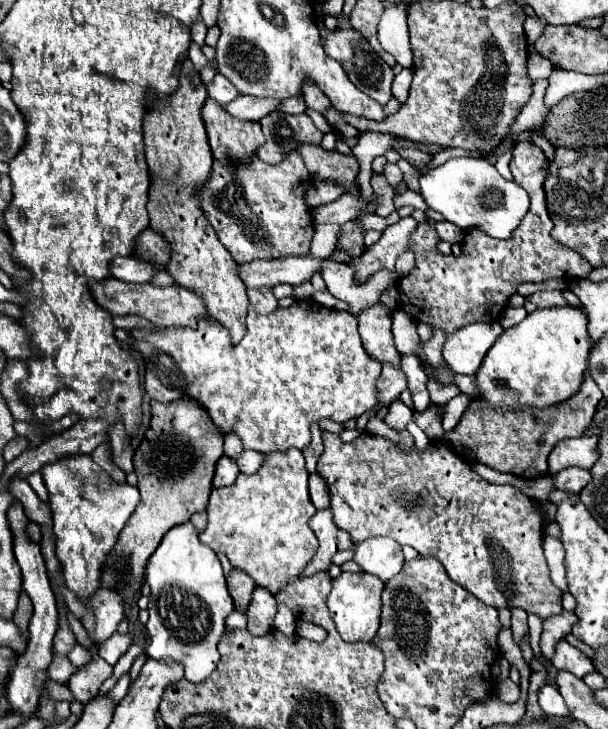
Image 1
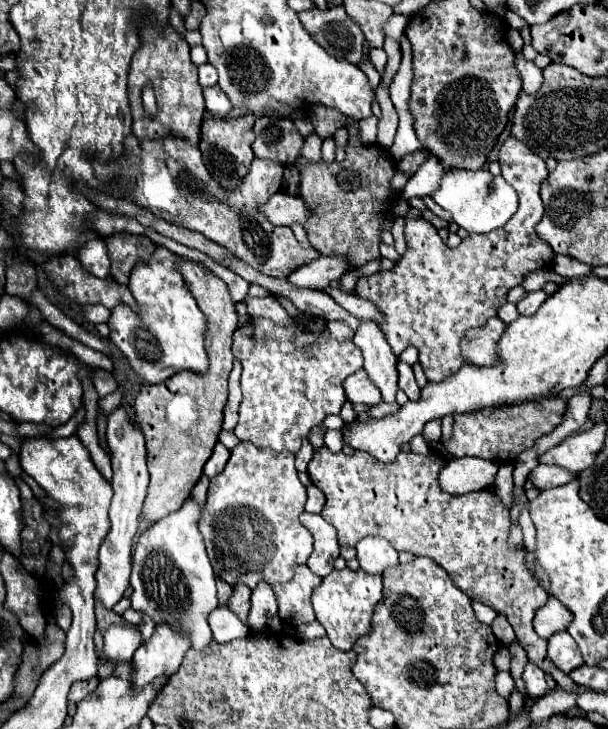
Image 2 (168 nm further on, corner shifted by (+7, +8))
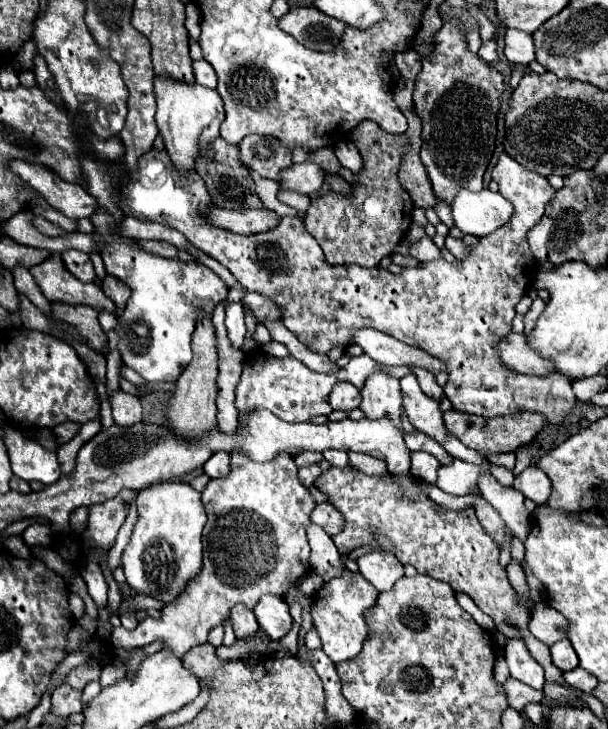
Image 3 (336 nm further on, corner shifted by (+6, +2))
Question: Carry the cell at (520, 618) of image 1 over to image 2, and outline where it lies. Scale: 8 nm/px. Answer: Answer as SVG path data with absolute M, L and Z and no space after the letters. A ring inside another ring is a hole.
M514 640L510 646L508 646L508 650L510 650L510 656L512 656L512 668L510 668L510 674L512 674L512 678L516 680L516 688L526 696L526 690L524 690L524 682L522 682L522 670L524 670L524 666L526 666L526 662L528 662L528 656L526 656L526 652L524 652L524 648L520 646L520 642L518 640Z

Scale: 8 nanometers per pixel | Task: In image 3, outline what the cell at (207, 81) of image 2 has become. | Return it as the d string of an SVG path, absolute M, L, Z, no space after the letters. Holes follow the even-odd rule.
M205 60L193 62L193 76L195 76L195 82L197 82L197 84L207 86L207 88L217 88L215 70L213 70L213 66L207 64Z

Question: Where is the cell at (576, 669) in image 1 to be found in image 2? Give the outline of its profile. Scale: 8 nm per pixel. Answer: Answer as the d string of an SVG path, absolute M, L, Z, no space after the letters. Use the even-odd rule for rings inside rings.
M558 632L548 640L548 658L566 674L584 664L584 658L578 650L580 648L568 632Z

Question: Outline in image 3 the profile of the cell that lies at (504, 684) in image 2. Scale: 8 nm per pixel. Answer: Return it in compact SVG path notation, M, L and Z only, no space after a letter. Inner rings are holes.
M509 678L505 684L505 690L507 690L507 698L509 698L509 706L515 708L515 710L523 710L525 704L529 702L541 702L543 698L543 692L541 690L533 690L525 684L521 684L519 680L515 678Z

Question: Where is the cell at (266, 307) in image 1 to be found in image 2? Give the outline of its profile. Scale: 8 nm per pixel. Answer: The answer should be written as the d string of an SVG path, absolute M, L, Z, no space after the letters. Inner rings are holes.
M246 296L244 304L246 304L250 316L264 316L264 318L274 320L276 324L288 324L290 322L288 312L276 302L274 296L266 296L266 298L250 298L250 296Z

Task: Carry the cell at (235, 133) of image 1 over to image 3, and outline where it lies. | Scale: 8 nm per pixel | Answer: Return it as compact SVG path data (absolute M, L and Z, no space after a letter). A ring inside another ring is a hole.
M223 138L213 140L213 160L197 160L197 174L205 180L209 196L215 206L227 210L245 210L245 208L263 208L259 196L255 194L255 184L247 172L247 168L239 160L239 148L227 144Z

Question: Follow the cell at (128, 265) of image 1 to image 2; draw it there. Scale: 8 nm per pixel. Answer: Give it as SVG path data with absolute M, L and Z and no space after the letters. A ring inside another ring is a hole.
M102 238L88 240L76 254L82 268L98 278L110 278L110 262L108 262L108 250Z

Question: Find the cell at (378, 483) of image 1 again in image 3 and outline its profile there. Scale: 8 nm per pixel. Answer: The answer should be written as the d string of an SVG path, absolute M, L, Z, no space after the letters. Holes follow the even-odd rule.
M331 468L323 472L317 478L315 486L319 486L319 490L331 498L331 504L345 516L343 532L333 536L337 550L341 554L347 554L363 544L373 544L381 550L381 546L373 538L373 532L387 536L395 544L395 556L403 564L413 564L419 574L427 574L431 578L447 582L455 592L469 594L471 600L495 622L509 622L519 626L525 634L523 640L529 652L543 666L545 678L549 682L563 680L561 670L551 662L549 646L539 642L527 630L531 608L517 604L515 590L507 580L507 572L499 566L499 548L485 534L483 526L475 516L475 510L469 508L455 522L445 522L437 514L437 504L421 492L423 484L425 482L417 480L411 474L367 476L357 468Z

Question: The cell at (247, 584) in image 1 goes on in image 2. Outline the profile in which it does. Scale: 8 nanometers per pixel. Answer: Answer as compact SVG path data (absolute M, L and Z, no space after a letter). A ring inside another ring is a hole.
M236 584L236 586L234 586L234 592L232 592L230 600L228 600L228 608L230 608L234 614L238 614L238 618L240 618L242 622L246 622L246 618L248 618L250 592L252 592L252 590L250 590L248 586Z

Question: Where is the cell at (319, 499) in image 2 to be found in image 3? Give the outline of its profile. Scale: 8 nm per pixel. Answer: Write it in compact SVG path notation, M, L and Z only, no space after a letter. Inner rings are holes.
M329 502L317 504L315 510L311 512L311 520L317 526L321 526L329 536L335 536L345 526L343 524L345 520L341 520L341 512L337 512L337 508L333 508L333 504L329 504Z

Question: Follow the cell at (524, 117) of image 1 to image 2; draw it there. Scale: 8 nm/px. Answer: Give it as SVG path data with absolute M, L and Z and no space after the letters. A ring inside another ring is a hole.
M516 53L516 68L520 72L523 81L522 90L527 94L536 93L543 83L542 70L539 69L532 61L528 61L520 53Z

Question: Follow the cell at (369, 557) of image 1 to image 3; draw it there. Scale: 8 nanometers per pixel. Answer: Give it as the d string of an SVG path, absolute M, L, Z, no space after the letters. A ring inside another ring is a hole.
M371 552L357 560L359 572L369 580L379 592L393 588L395 580L403 576L403 564L389 552Z

